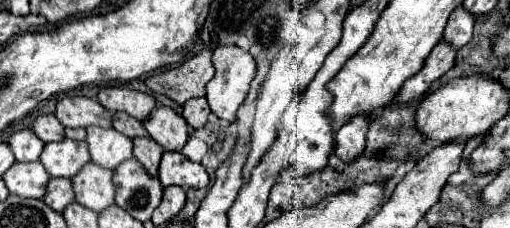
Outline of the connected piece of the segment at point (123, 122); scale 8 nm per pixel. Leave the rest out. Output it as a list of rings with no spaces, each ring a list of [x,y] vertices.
[[[116,112],[116,114],[114,114],[112,126],[114,126],[118,132],[122,132],[124,136],[128,136],[128,138],[148,138],[148,132],[146,132],[144,124],[142,124],[140,120],[124,114],[124,112]]]

